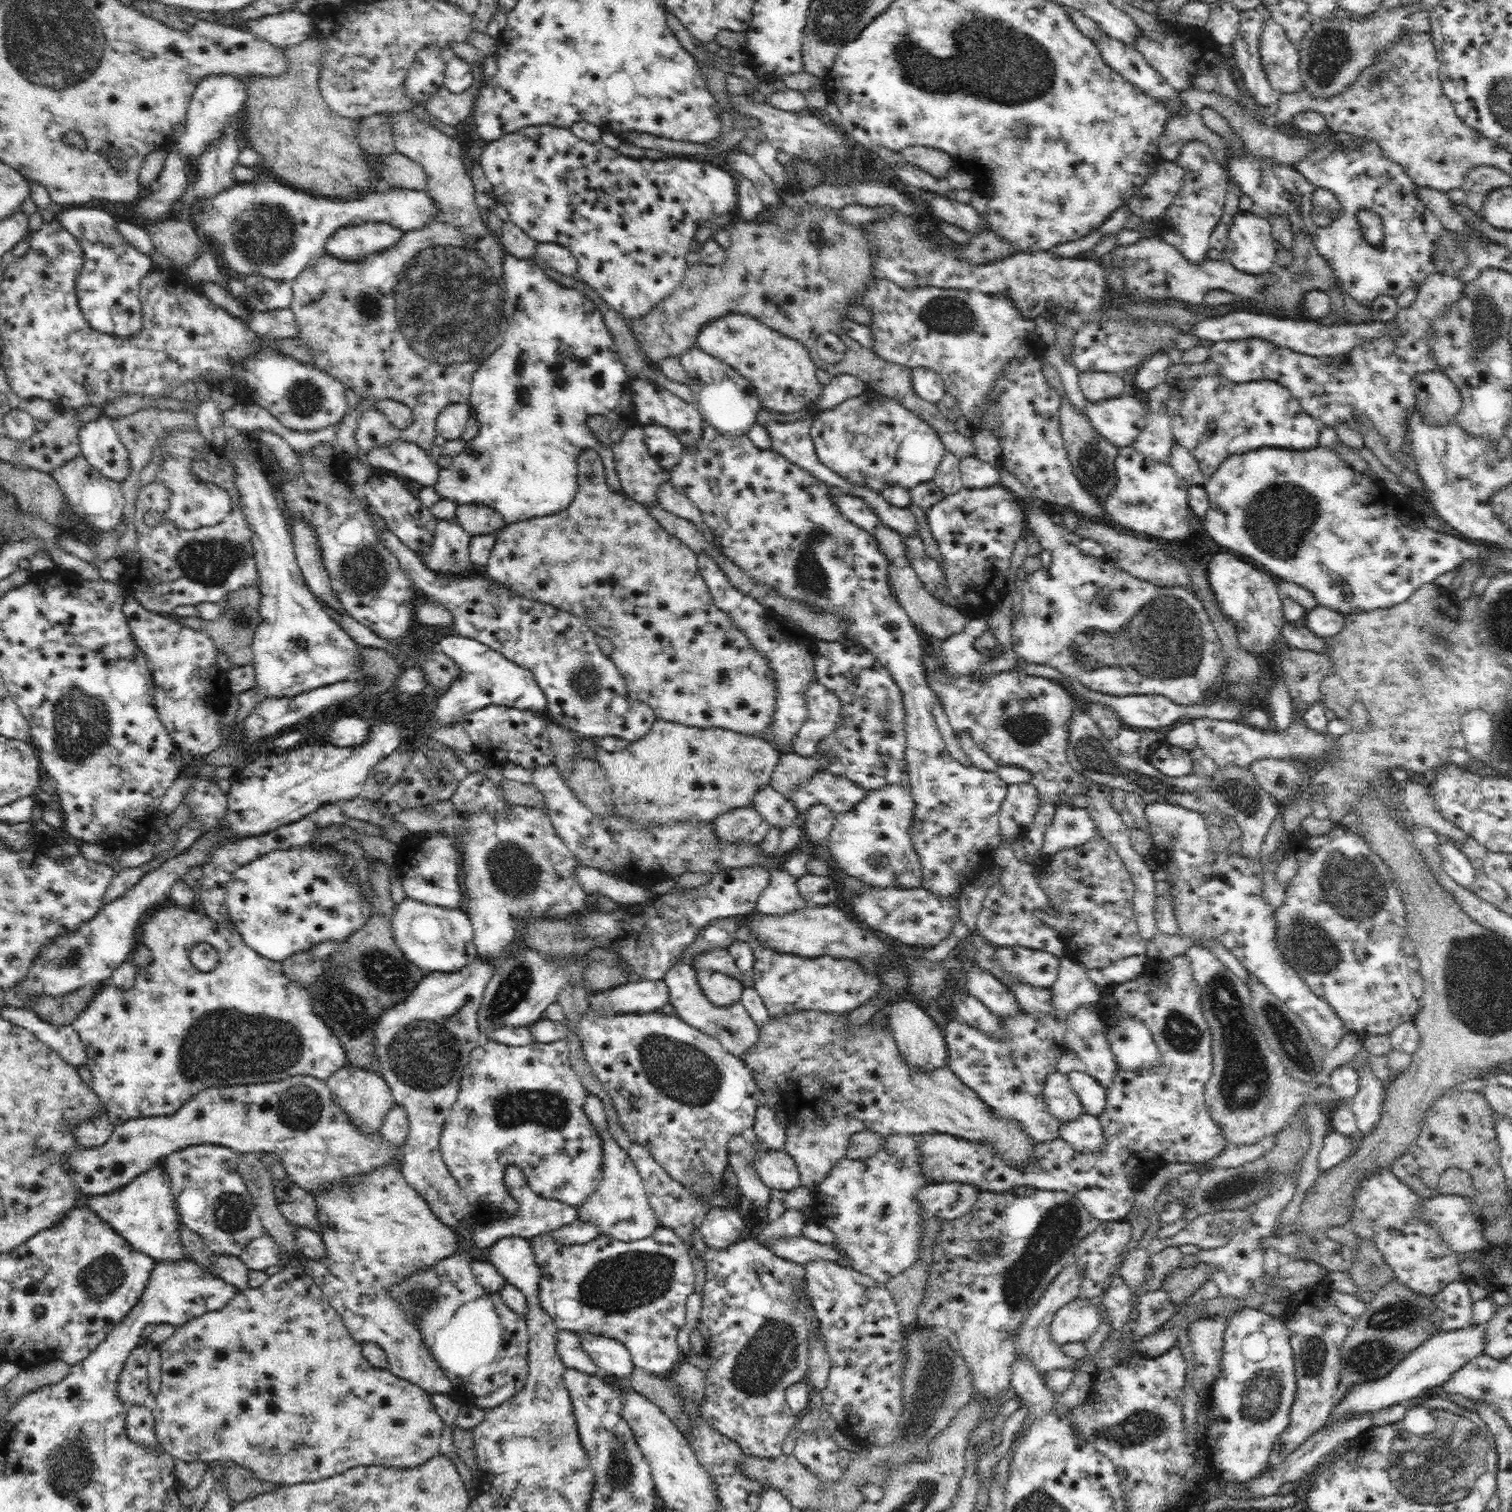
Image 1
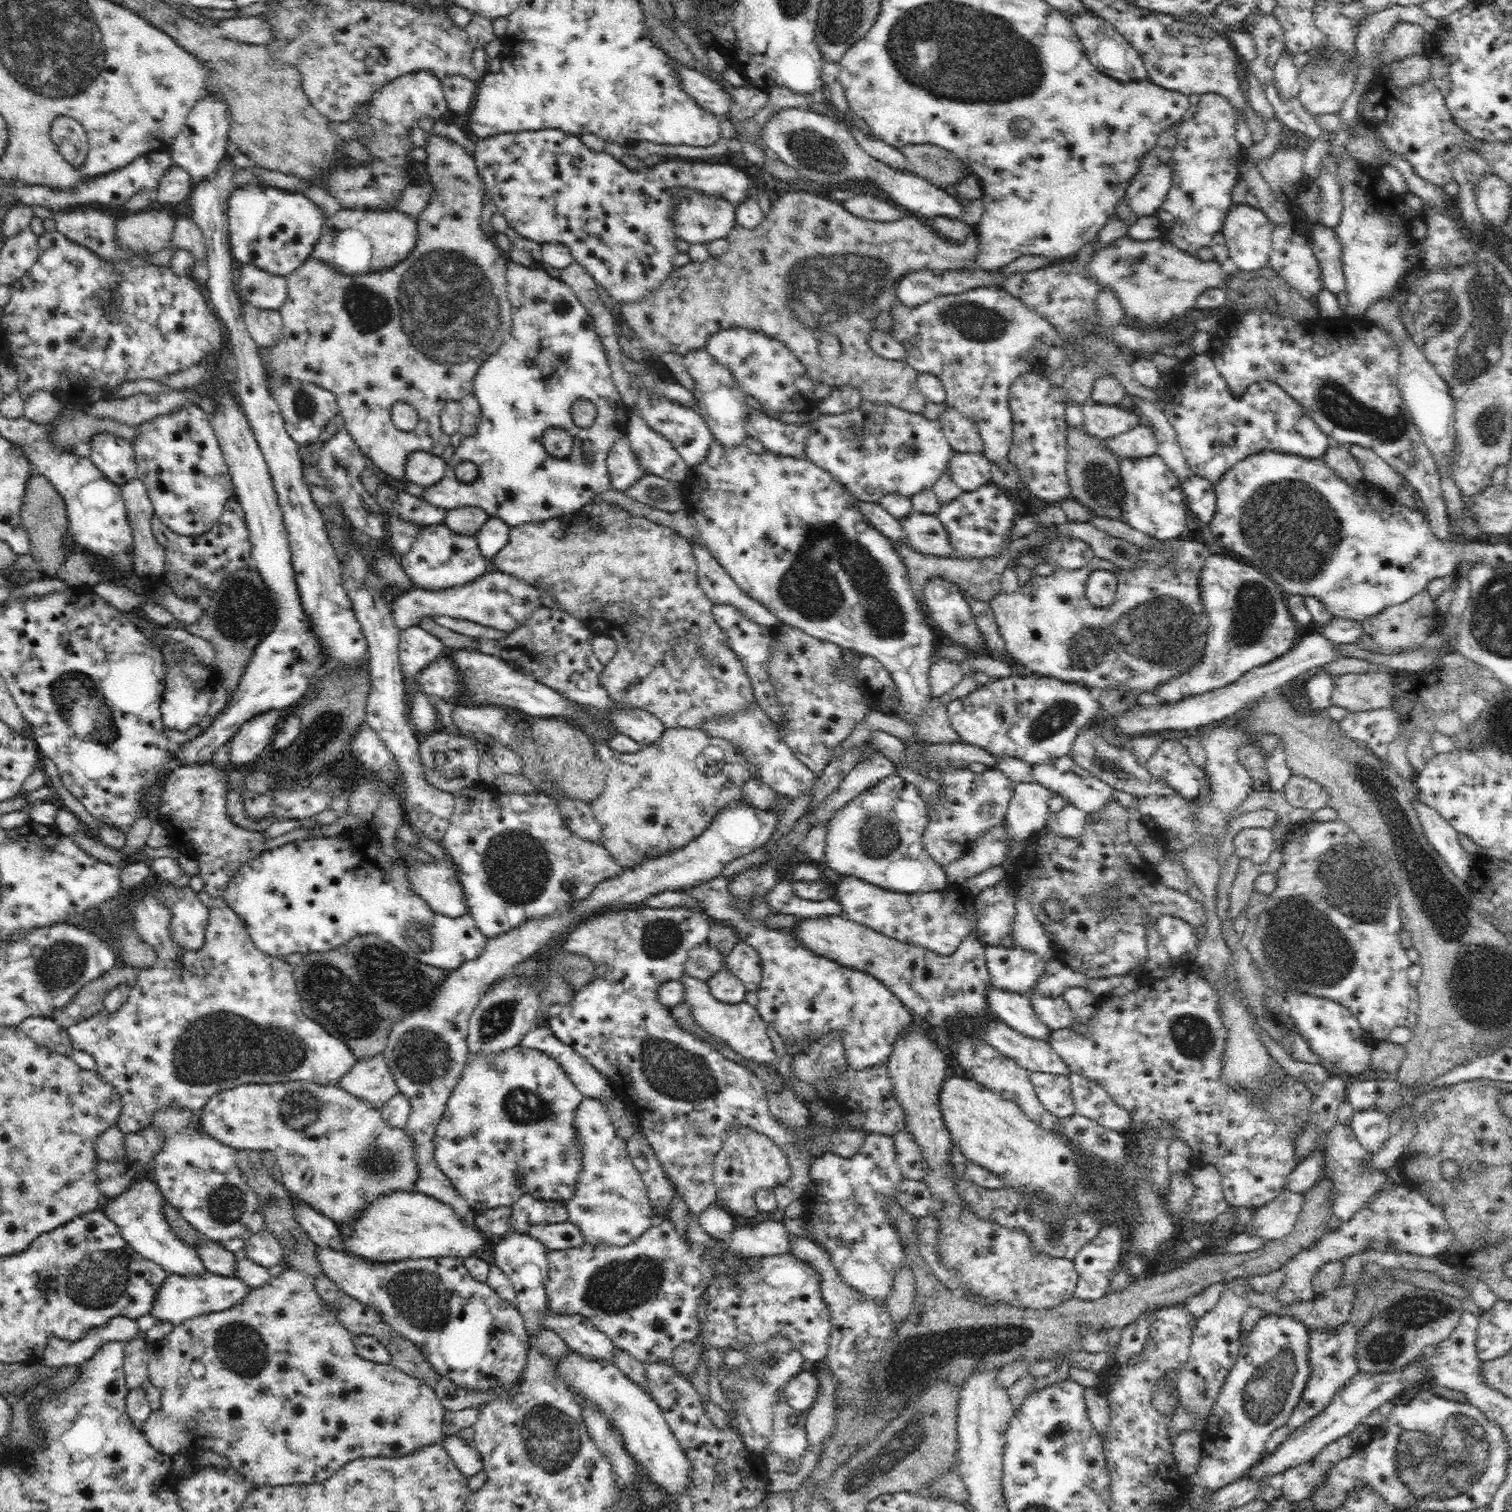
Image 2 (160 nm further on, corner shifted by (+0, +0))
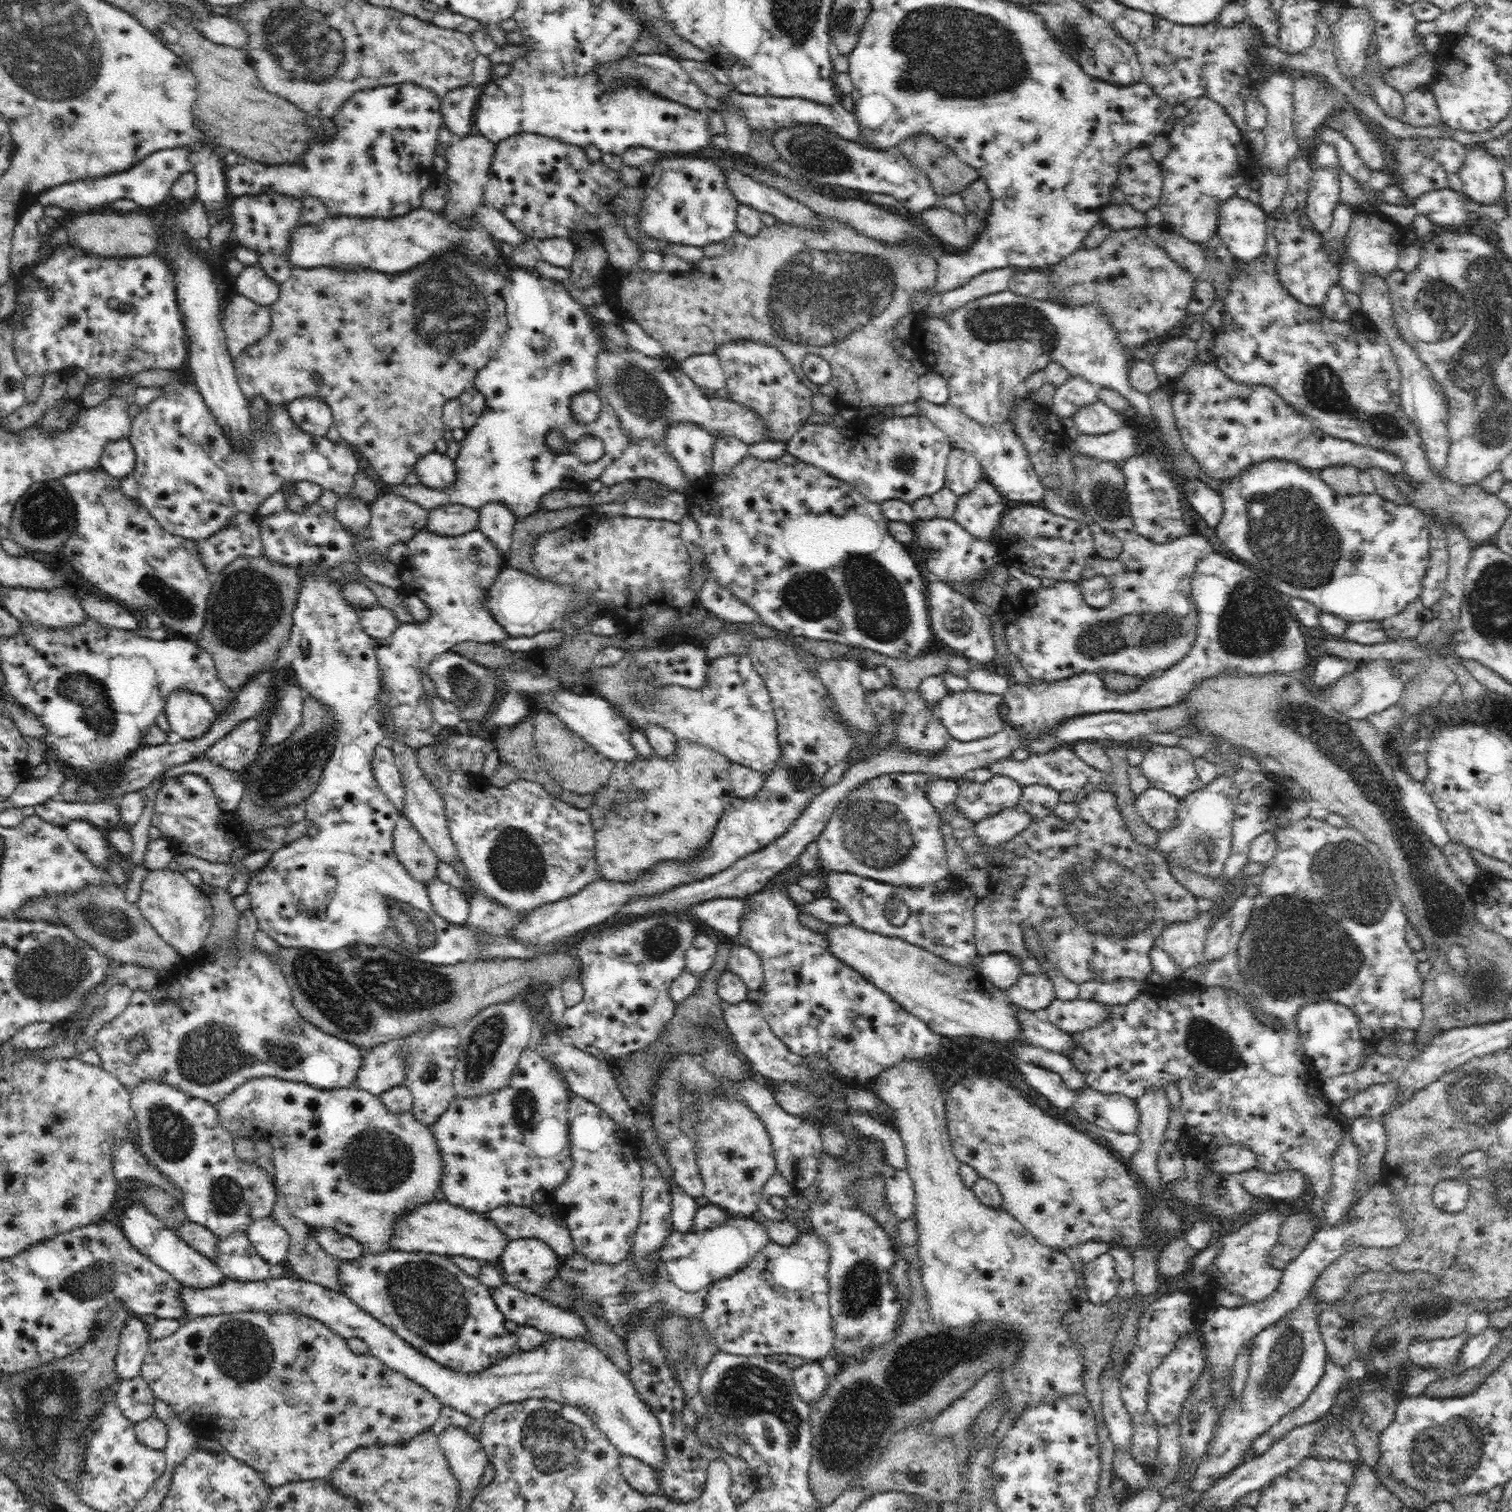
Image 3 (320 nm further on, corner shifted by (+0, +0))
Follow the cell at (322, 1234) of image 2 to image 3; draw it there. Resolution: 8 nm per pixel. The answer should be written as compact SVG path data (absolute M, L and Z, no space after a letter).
M321 1229L314 1231L314 1238L318 1240L320 1247L331 1257L341 1261L354 1262L364 1254L364 1247L354 1238L340 1234L336 1230Z

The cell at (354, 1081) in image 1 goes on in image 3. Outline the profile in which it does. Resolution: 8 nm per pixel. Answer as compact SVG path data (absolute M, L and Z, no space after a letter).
M394 1039L376 1045L363 1054L355 1087L380 1096L385 1090L402 1085L405 1078L406 1062L402 1057L402 1039Z

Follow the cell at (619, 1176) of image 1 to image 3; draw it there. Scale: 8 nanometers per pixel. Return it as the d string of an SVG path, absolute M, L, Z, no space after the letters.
M571 1093L569 1102L570 1121L569 1139L571 1146L572 1168L566 1180L554 1193L552 1204L559 1211L562 1223L572 1236L574 1249L578 1255L586 1257L590 1262L613 1264L622 1262L631 1252L634 1236L642 1216L641 1196L643 1182L641 1164L634 1162L636 1153L630 1147L625 1147L626 1131L619 1128L616 1121L602 1112L593 1102Z

